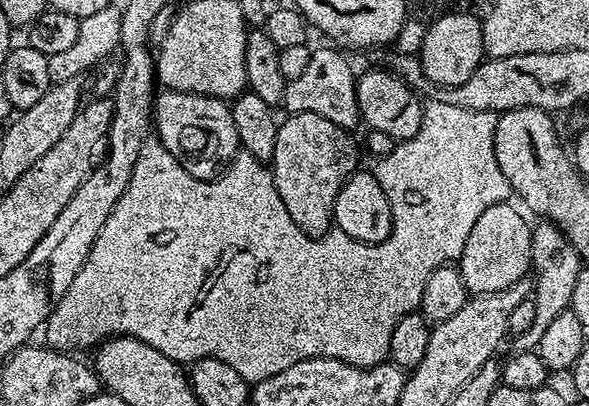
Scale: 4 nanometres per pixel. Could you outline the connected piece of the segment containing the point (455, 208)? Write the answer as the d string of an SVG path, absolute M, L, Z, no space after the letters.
M426 101L419 132L415 132L415 136L408 140L398 141L375 167L377 179L383 192L387 192L393 213L392 232L387 240L375 243L360 242L336 228L329 229L318 239L304 234L299 224L291 220L291 212L287 212L283 205L272 169L255 156L238 153L224 173L212 180L192 178L179 164L179 160L175 160L175 156L171 156L171 152L167 152L167 148L163 148L156 137L150 136L145 139L143 148L139 148L139 160L135 160L135 172L131 172L127 192L119 196L119 204L115 204L111 216L107 216L107 224L103 224L83 268L79 268L75 280L71 280L71 288L67 288L63 300L59 300L59 304L49 314L43 327L46 338L44 341L55 350L77 352L80 346L93 348L108 339L128 336L143 340L143 344L151 344L155 352L163 352L163 356L182 364L192 364L204 358L223 360L223 364L231 364L231 368L235 368L235 372L239 372L239 376L243 376L243 380L250 384L267 380L283 372L283 368L291 368L291 364L299 364L308 358L334 358L352 366L380 366L389 357L391 332L395 332L395 324L399 324L403 316L414 313L420 307L428 277L440 266L456 263L460 259L471 228L487 208L510 201L509 181L499 168L499 160L495 160L496 123L497 114L492 110L472 110Z

